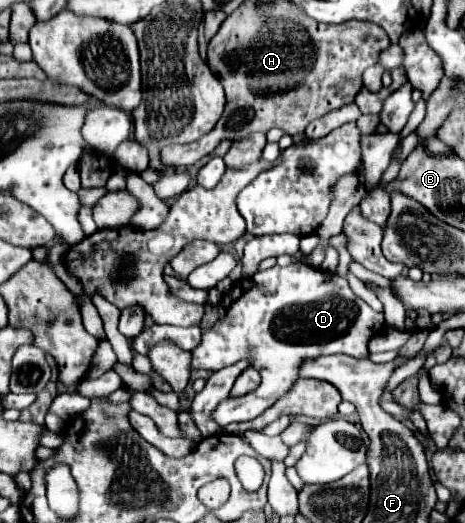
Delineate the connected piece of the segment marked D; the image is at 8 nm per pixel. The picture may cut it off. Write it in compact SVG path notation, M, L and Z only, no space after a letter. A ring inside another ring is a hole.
M304 262L256 272L248 290L244 288L244 278L234 282L222 296L218 310L222 314L218 314L216 324L202 330L200 346L192 350L192 368L220 370L238 360L248 360L262 374L258 390L240 398L228 398L212 412L212 420L220 428L260 416L298 380L298 366L304 358L340 352L366 358L368 340L384 328L384 314L354 296L344 278L314 270Z

